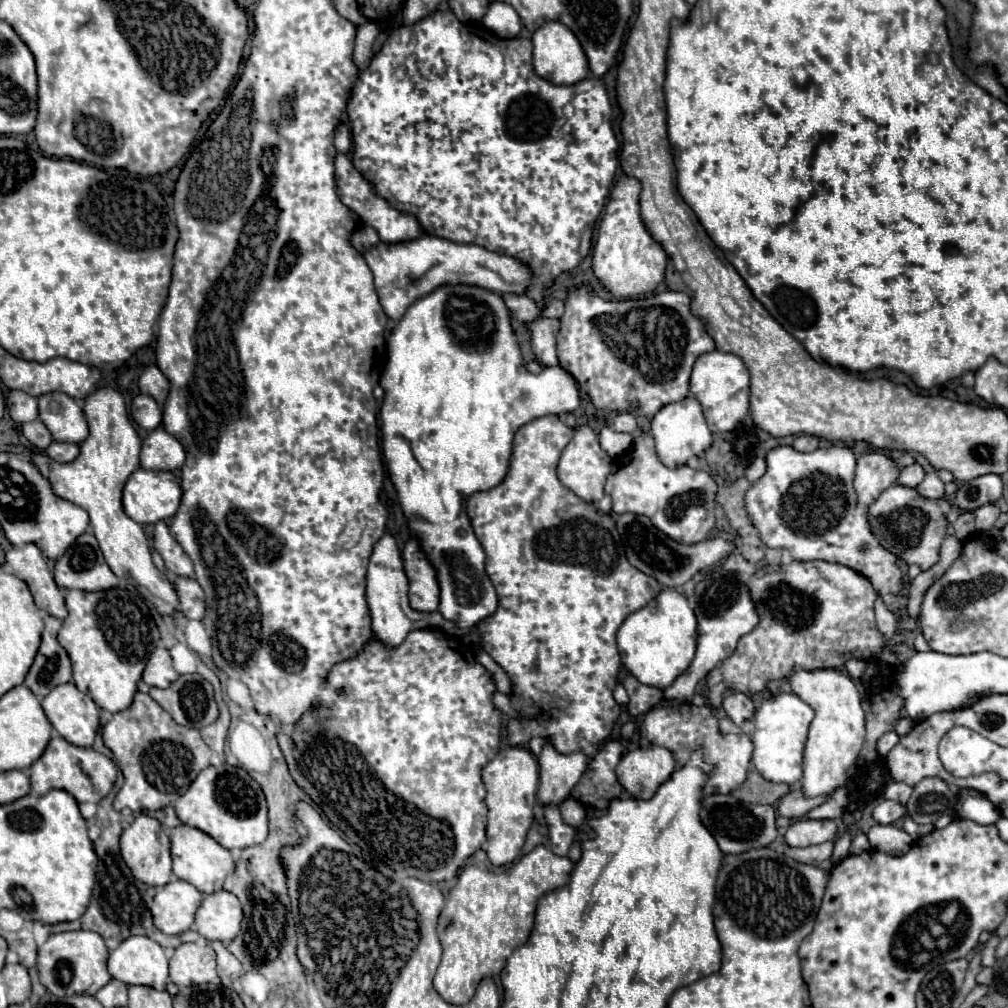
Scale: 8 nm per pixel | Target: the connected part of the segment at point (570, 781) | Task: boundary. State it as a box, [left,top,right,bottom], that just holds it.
[534,744,588,822]

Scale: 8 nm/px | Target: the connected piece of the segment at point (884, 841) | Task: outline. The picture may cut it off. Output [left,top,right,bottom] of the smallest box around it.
[868,824,912,856]

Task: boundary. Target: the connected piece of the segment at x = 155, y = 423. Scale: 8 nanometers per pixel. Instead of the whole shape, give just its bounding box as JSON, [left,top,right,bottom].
[130,394,162,430]

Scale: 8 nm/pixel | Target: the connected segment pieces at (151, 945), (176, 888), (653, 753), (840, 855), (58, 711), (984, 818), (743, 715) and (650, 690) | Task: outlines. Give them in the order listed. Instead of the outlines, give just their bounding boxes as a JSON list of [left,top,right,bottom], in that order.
[[108,936,168,990],[150,878,204,936],[616,746,676,800],[832,831,851,863],[42,682,98,746],[958,788,1000,826],[724,692,756,724],[624,676,662,714]]

